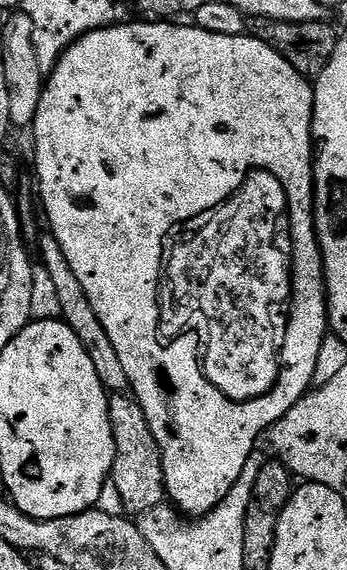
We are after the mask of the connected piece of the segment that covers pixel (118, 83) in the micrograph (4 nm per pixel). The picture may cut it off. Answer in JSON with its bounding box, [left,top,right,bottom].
[33,22,329,518]

